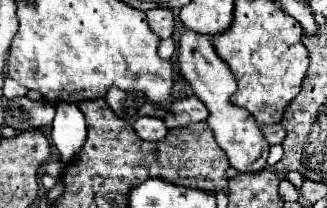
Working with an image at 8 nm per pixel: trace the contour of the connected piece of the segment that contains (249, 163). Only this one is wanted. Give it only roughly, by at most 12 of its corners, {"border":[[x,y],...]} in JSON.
{"border":[[183,27],[179,73],[239,173],[267,167],[269,143],[231,103],[237,81],[211,37]]}

